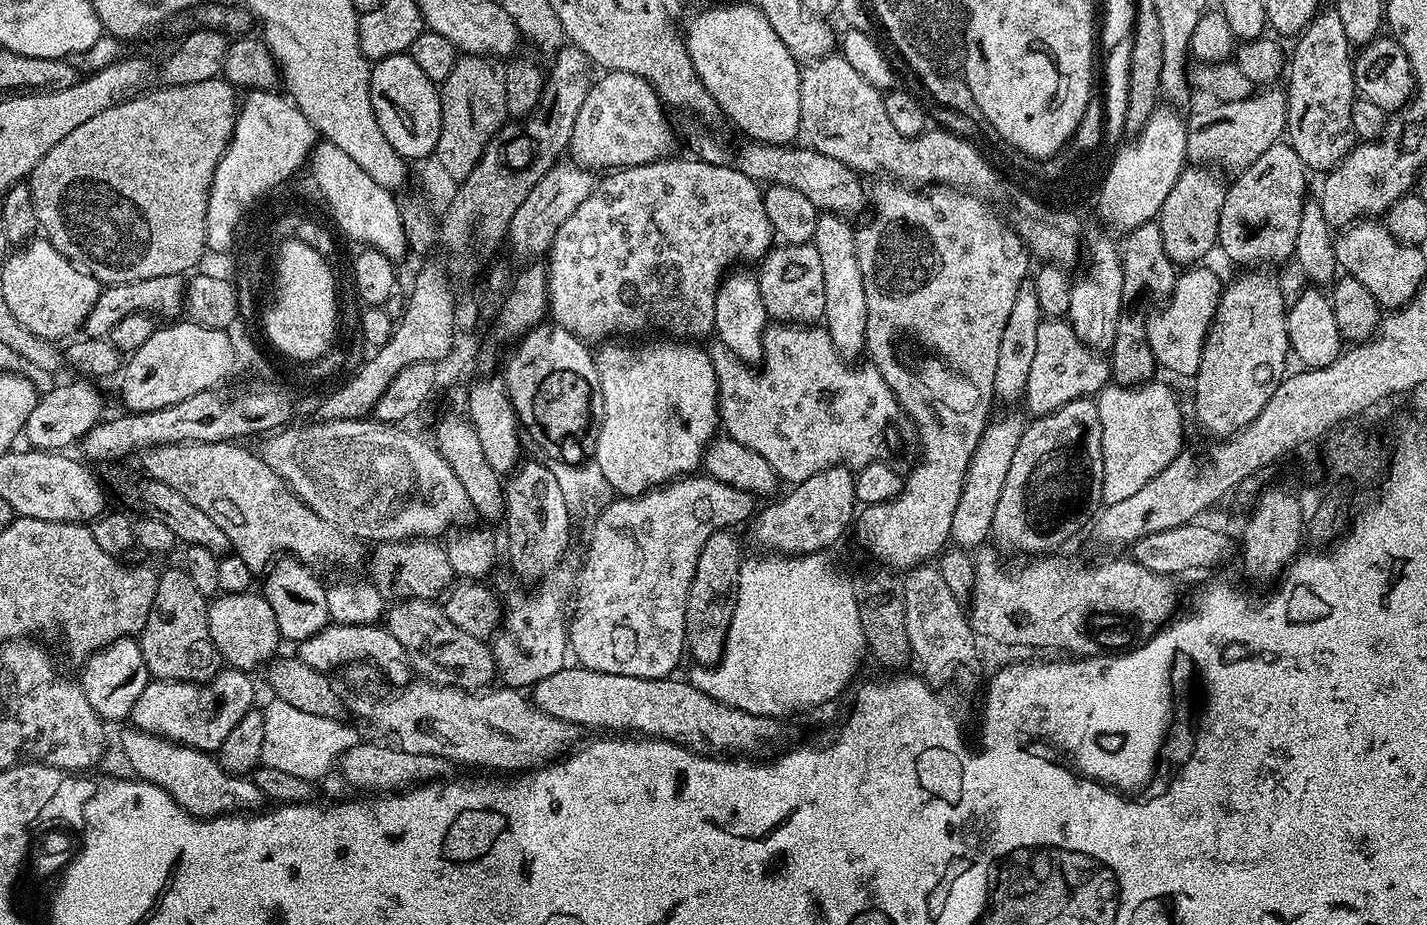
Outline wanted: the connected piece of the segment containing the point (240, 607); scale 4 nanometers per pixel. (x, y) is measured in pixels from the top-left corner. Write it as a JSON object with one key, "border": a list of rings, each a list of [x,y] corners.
{"border":[[[253,591],[221,593],[208,605],[207,626],[216,652],[231,668],[254,672],[269,663],[282,642],[273,607],[261,594]]]}

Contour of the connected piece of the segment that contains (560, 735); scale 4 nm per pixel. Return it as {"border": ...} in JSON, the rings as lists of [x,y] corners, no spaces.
{"border":[[[413,682],[392,694],[392,704],[372,708],[372,712],[376,712],[376,720],[380,720],[375,731],[380,734],[389,732],[391,743],[402,752],[430,754],[449,762],[457,760],[460,764],[481,764],[484,768],[520,768],[516,770],[539,769],[571,753],[581,743],[582,729],[579,724],[548,716],[523,691],[507,686],[496,687],[466,692],[455,686]]]}

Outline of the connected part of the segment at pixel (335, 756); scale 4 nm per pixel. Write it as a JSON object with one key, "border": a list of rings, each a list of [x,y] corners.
{"border":[[[271,699],[270,704],[263,709],[263,753],[260,755],[262,766],[271,766],[274,770],[285,771],[286,774],[306,777],[311,780],[318,780],[324,775],[337,760],[344,755],[347,749],[352,749],[360,742],[357,732],[345,721],[341,719],[330,719],[319,717],[316,714],[303,713],[302,710],[295,709],[288,702],[278,699]]]}

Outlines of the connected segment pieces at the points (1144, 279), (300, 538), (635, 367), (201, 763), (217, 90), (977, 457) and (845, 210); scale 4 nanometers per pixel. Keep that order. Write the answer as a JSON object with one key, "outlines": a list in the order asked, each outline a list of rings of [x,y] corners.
{"outlines":[[[[1159,223],[1140,225],[1128,232],[1123,240],[1120,248],[1122,298],[1128,307],[1125,307],[1118,318],[1118,334],[1114,334],[1114,346],[1110,350],[1110,372],[1119,385],[1139,385],[1151,381],[1157,375],[1155,372],[1158,372],[1158,365],[1148,341],[1148,316],[1132,308],[1132,304],[1146,299],[1147,296],[1171,296],[1176,285],[1178,268],[1166,254],[1166,246],[1162,246]]],[[[214,442],[213,444],[163,444],[157,448],[145,448],[139,457],[140,464],[144,467],[143,475],[149,480],[166,482],[166,486],[174,486],[182,498],[194,502],[198,510],[210,514],[220,529],[226,534],[231,551],[253,574],[260,574],[269,567],[270,561],[277,554],[291,554],[295,559],[309,566],[316,563],[324,564],[327,560],[352,560],[356,556],[357,541],[353,537],[339,532],[330,522],[318,518],[310,506],[303,504],[295,494],[288,489],[288,483],[270,466],[266,466],[263,455],[243,448],[243,443]]],[[[659,339],[653,344],[604,342],[594,352],[602,390],[602,422],[594,459],[609,489],[621,497],[641,496],[652,488],[695,473],[701,467],[705,448],[718,432],[718,382],[711,355],[696,342]]],[[[125,728],[125,732],[118,737],[118,743],[122,750],[126,750],[126,758],[130,758],[133,773],[139,779],[166,790],[166,794],[170,794],[170,798],[174,798],[174,802],[191,816],[223,816],[229,811],[228,804],[236,807],[233,809],[248,812],[256,812],[265,807],[262,790],[254,786],[252,779],[227,772],[220,765],[219,759],[209,753],[185,744],[176,744],[172,740],[163,740],[160,736],[151,736],[140,728]]],[[[217,78],[206,82],[194,82],[190,86],[174,86],[173,84],[156,86],[136,96],[133,100],[110,106],[110,110],[102,110],[102,114],[94,114],[94,118],[90,118],[90,122],[82,122],[82,126],[70,130],[70,134],[66,134],[66,138],[62,138],[62,142],[55,144],[40,159],[38,166],[27,181],[28,189],[32,191],[34,198],[34,214],[40,223],[39,231],[42,233],[43,239],[49,240],[54,246],[54,250],[58,250],[58,254],[66,257],[75,268],[90,273],[104,286],[191,273],[193,271],[191,268],[203,256],[206,256],[204,239],[206,238],[208,195],[214,178],[214,170],[218,166],[222,154],[228,149],[229,142],[232,141],[237,111],[237,89],[227,80]]],[[[1016,412],[998,416],[989,419],[966,470],[962,496],[958,498],[958,510],[954,510],[950,537],[951,543],[957,548],[976,550],[991,537],[994,510],[998,507],[998,498],[1002,498],[1002,486],[1006,483],[1006,473],[1010,471],[1010,458],[1014,458],[1014,450],[1018,450],[1018,438],[1022,438],[1026,427],[1026,420]]],[[[748,140],[736,152],[734,167],[746,178],[763,182],[765,185],[784,184],[793,187],[803,197],[808,198],[821,213],[834,212],[837,216],[853,218],[866,208],[856,196],[865,195],[866,188],[860,185],[861,177],[842,162],[822,154],[817,148],[803,146],[796,148],[787,144],[763,144]]]]}

